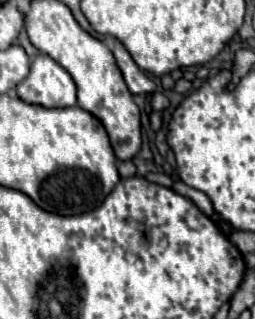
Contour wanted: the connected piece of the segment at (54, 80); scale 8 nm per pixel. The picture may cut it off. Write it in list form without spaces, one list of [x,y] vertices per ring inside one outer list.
[[[46,54],[34,58],[30,72],[16,88],[16,94],[22,102],[44,108],[76,106],[76,84],[72,76]]]

